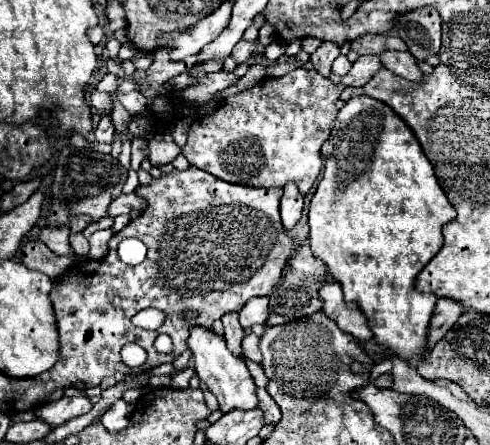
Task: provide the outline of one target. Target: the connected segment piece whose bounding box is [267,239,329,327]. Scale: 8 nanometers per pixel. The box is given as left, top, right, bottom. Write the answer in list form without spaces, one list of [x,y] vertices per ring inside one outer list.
[[[305,239],[301,247],[297,247],[297,253],[295,257],[291,257],[289,261],[289,267],[283,275],[283,281],[277,285],[277,289],[269,295],[269,319],[267,319],[267,325],[273,327],[273,325],[283,325],[283,323],[289,323],[293,319],[299,319],[299,317],[309,317],[311,313],[315,311],[321,311],[323,303],[319,301],[319,285],[323,285],[323,281],[327,281],[327,267],[323,265],[323,261],[315,259],[311,249],[309,249],[309,241]]]

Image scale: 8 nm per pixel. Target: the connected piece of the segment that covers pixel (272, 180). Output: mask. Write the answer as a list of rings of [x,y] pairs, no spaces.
[[[303,67],[283,75],[283,77],[265,77],[255,87],[227,97],[211,117],[197,119],[187,133],[187,145],[183,155],[187,161],[215,177],[251,185],[251,187],[283,187],[287,181],[295,181],[301,193],[309,193],[315,179],[321,173],[321,145],[327,141],[337,111],[345,105],[339,95],[345,89],[343,83],[333,83],[331,79],[319,75],[315,69],[307,71]]]

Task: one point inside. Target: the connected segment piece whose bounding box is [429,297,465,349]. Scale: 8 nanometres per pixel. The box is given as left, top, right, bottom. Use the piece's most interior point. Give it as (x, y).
(447, 311)

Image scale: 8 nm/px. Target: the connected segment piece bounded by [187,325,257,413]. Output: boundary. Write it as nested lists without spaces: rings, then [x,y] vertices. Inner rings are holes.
[[[191,325],[189,331],[191,333],[187,339],[187,345],[189,345],[193,359],[195,359],[195,373],[201,381],[207,383],[209,391],[217,397],[219,409],[223,413],[227,413],[231,409],[255,409],[257,407],[257,395],[255,395],[253,377],[249,375],[245,361],[227,349],[225,337],[217,335],[213,329],[207,329],[201,325]]]

